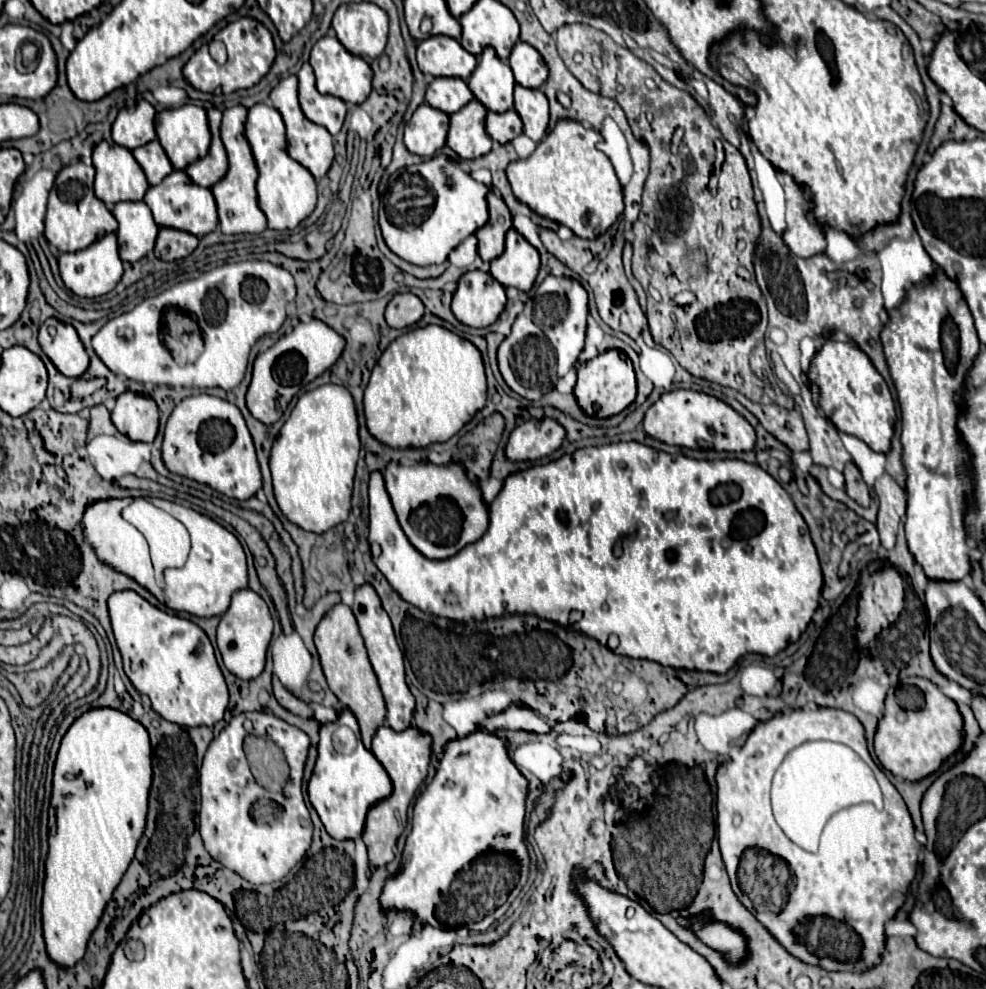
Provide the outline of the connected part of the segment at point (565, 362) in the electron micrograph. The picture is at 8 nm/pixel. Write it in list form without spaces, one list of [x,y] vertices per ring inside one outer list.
[[[547,276],[541,286],[537,288],[535,296],[527,300],[525,310],[515,318],[513,322],[513,332],[501,342],[497,360],[499,360],[499,370],[511,390],[515,390],[519,396],[527,400],[539,400],[545,392],[553,390],[555,384],[555,372],[557,376],[565,376],[569,368],[577,362],[583,344],[585,344],[585,328],[587,328],[587,292],[585,288],[571,278],[555,278]]]

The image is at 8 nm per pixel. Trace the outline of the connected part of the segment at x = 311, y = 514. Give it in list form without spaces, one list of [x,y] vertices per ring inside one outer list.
[[[323,384],[305,392],[271,450],[271,476],[275,500],[283,516],[299,528],[323,534],[347,520],[351,512],[351,492],[355,464],[359,456],[359,432],[353,396],[339,384]]]

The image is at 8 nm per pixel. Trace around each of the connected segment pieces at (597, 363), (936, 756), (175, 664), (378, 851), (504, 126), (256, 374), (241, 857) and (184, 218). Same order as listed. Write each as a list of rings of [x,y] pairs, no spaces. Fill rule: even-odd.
[[[607,350],[607,352],[599,354],[597,358],[583,362],[577,368],[577,384],[575,384],[573,392],[575,392],[579,406],[589,416],[607,418],[607,416],[619,414],[635,400],[635,392],[637,392],[635,372],[633,372],[633,364],[631,364],[629,356],[621,350]]]
[[[911,678],[911,684],[915,684],[923,692],[925,706],[921,710],[903,710],[895,702],[893,690],[889,690],[885,698],[885,712],[875,732],[875,754],[885,770],[915,782],[935,772],[949,754],[961,748],[963,720],[957,704],[947,698],[933,682],[925,678]]]
[[[133,590],[115,592],[109,598],[109,614],[111,614],[115,640],[121,650],[121,656],[123,656],[125,674],[129,676],[129,680],[133,682],[133,686],[139,692],[143,692],[151,698],[153,710],[161,718],[175,722],[179,726],[189,726],[189,728],[213,726],[215,722],[219,722],[223,718],[223,714],[227,710],[227,702],[229,702],[227,684],[217,666],[213,646],[211,646],[207,634],[197,624],[155,608],[153,604],[149,604],[145,598],[141,598]]]
[[[383,724],[375,732],[375,738],[371,742],[371,752],[377,756],[377,760],[383,764],[383,768],[391,776],[393,792],[387,798],[373,804],[369,808],[369,812],[367,812],[367,818],[365,818],[365,828],[363,828],[361,838],[363,838],[365,846],[367,846],[367,850],[369,850],[369,864],[373,868],[385,866],[395,856],[393,846],[395,846],[399,834],[405,830],[407,808],[409,808],[415,792],[419,790],[421,782],[427,778],[431,746],[433,746],[433,738],[427,732],[423,732],[423,730],[415,728],[415,726],[409,726],[407,730],[397,732],[397,730],[391,730],[391,726]]]
[[[507,110],[503,114],[489,112],[487,114],[487,132],[499,144],[507,144],[523,132],[523,122],[515,110]]]
[[[321,320],[299,322],[291,334],[277,340],[275,346],[261,352],[253,364],[253,380],[247,390],[247,408],[263,424],[273,424],[287,410],[291,398],[313,378],[323,374],[345,348],[345,338]]]
[[[247,712],[247,714],[239,714],[239,716],[233,716],[233,718],[231,718],[231,722],[229,722],[229,724],[227,724],[227,726],[225,726],[225,728],[221,730],[221,734],[219,734],[217,738],[213,738],[213,742],[211,742],[211,746],[209,746],[209,748],[207,748],[207,752],[205,752],[205,758],[203,758],[203,766],[201,766],[201,772],[199,772],[199,790],[201,790],[201,810],[199,810],[199,820],[201,820],[201,822],[199,822],[199,832],[201,832],[201,838],[203,838],[203,844],[205,844],[205,848],[207,848],[207,852],[209,852],[209,854],[211,854],[211,856],[213,856],[213,858],[215,858],[217,862],[221,862],[221,864],[223,864],[223,866],[227,866],[229,870],[233,870],[233,872],[237,872],[237,874],[239,874],[241,878],[245,878],[245,880],[247,880],[247,882],[251,882],[252,885],[269,884],[271,882],[277,882],[277,880],[281,880],[281,878],[283,878],[285,874],[288,874],[297,864],[301,862],[301,860],[305,858],[309,850],[309,846],[311,846],[311,834],[313,834],[313,824],[311,824],[311,816],[309,816],[309,810],[307,810],[307,806],[305,806],[305,800],[303,800],[303,794],[301,794],[301,782],[303,782],[303,766],[305,766],[305,760],[307,760],[307,750],[309,750],[309,736],[307,736],[305,732],[301,732],[299,728],[295,728],[295,726],[291,726],[291,724],[287,724],[287,722],[283,722],[281,718],[275,718],[273,714],[265,714],[265,712]],[[251,732],[257,732],[257,734],[259,734],[259,736],[263,736],[263,738],[271,738],[271,740],[273,740],[273,742],[275,742],[277,746],[281,746],[281,748],[285,750],[285,754],[287,754],[287,758],[289,758],[289,768],[291,768],[291,778],[289,778],[289,780],[295,780],[295,788],[291,788],[291,782],[287,782],[287,786],[283,788],[283,792],[281,792],[281,794],[277,794],[277,796],[271,796],[271,794],[267,794],[267,792],[265,792],[265,790],[263,790],[261,786],[257,786],[257,782],[255,782],[255,778],[251,778],[251,772],[247,770],[247,758],[245,758],[245,754],[243,754],[243,738],[245,738],[247,734],[251,734]],[[265,794],[267,794],[267,796],[269,796],[271,800],[275,800],[277,804],[281,804],[281,808],[283,808],[283,816],[281,816],[279,820],[283,820],[283,822],[273,822],[273,824],[259,824],[259,826],[257,826],[257,824],[255,824],[255,822],[251,820],[251,816],[249,816],[249,808],[251,808],[251,804],[253,804],[253,802],[255,802],[255,800],[257,800],[259,796],[265,796]]]
[[[173,170],[167,178],[163,178],[161,184],[149,186],[143,200],[149,204],[153,218],[159,226],[185,230],[197,238],[203,238],[205,234],[213,232],[219,226],[217,206],[215,206],[215,198],[211,190],[195,186],[195,182],[191,182],[191,178],[187,178],[187,174],[181,170]]]

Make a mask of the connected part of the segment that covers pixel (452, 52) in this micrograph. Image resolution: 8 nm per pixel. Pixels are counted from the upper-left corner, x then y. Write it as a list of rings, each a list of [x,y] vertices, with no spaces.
[[[429,36],[417,46],[417,64],[423,74],[467,80],[475,70],[477,60],[455,38]]]

